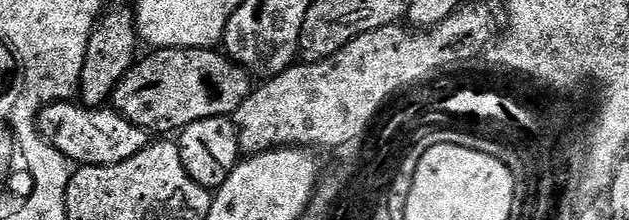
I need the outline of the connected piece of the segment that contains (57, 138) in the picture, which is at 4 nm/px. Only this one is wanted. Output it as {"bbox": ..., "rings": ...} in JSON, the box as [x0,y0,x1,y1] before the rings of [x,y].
{"bbox":[37,101,151,166],"rings":[[[76,101],[53,102],[37,114],[37,127],[46,142],[77,166],[110,166],[131,160],[151,145],[149,131],[131,124],[112,108],[90,108]]]}

